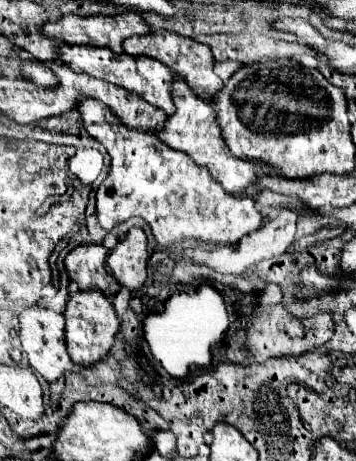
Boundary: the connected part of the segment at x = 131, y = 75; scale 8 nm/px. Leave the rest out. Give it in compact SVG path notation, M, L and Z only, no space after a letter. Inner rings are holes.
M61 46L59 54L61 56L57 58L57 62L67 64L71 70L105 80L105 82L111 82L115 86L129 90L129 92L135 92L137 96L141 96L149 104L165 110L169 116L175 112L175 104L171 102L171 86L179 78L179 74L175 74L167 64L163 64L155 58L147 58L147 56L115 54L113 50L99 48L99 46L93 46L93 48L91 46Z

